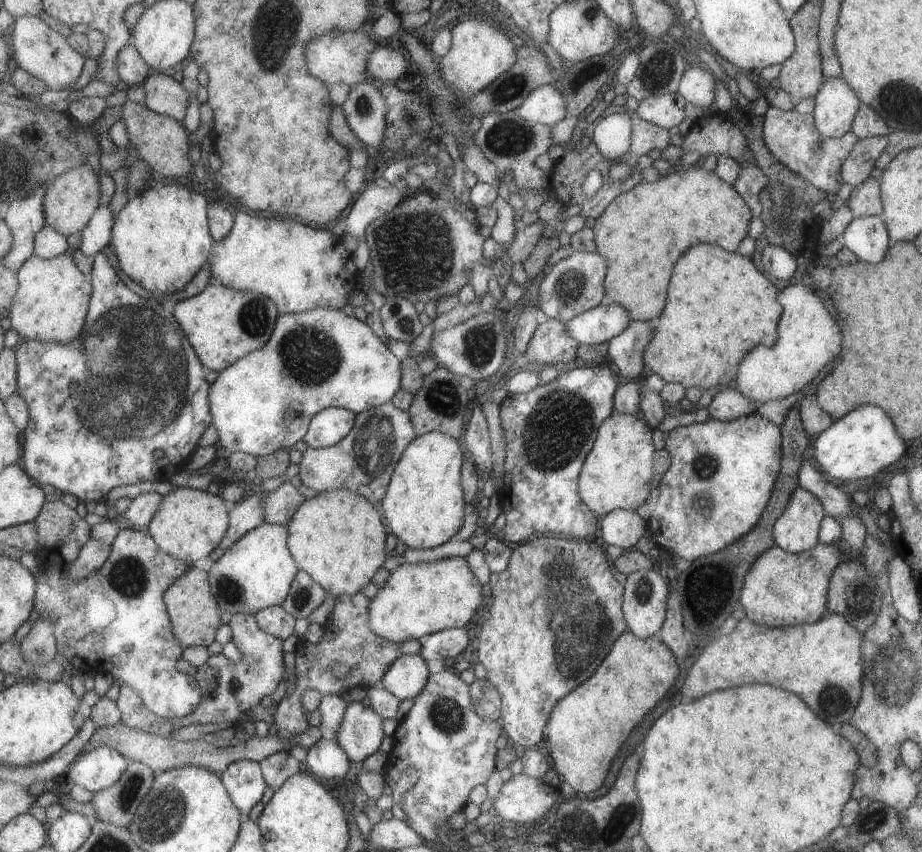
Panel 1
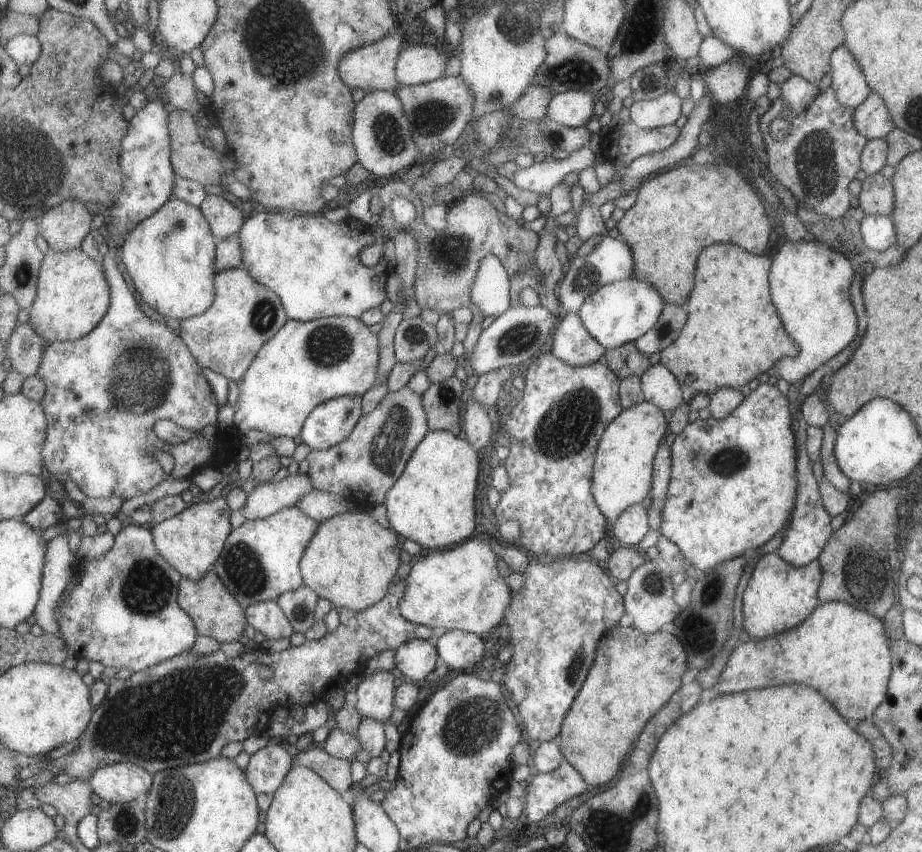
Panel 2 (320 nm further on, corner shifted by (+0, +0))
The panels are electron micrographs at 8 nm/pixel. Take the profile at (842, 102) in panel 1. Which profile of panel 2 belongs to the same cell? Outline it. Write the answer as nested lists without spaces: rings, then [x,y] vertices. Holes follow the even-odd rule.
[[[843,44],[830,54],[830,74],[836,99],[844,107],[855,108],[871,92],[856,60]]]

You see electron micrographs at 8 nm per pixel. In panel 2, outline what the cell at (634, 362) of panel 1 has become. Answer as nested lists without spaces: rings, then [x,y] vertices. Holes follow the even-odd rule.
[[[665,303],[657,322],[634,340],[634,345],[649,356],[667,348],[678,336],[686,321],[685,310],[676,304]]]

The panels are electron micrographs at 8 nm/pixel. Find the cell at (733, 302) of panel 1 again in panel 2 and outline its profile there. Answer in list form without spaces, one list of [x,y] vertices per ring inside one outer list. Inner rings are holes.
[[[713,244],[705,250],[701,250],[699,258],[697,258],[697,268],[695,268],[695,286],[691,290],[691,296],[687,300],[687,316],[685,324],[679,333],[679,336],[669,345],[667,348],[659,351],[660,362],[671,374],[675,377],[677,384],[679,384],[684,403],[688,401],[697,393],[703,392],[703,394],[710,395],[718,388],[729,387],[734,389],[740,389],[743,385],[749,382],[756,381],[759,374],[765,372],[771,366],[783,357],[797,356],[798,348],[793,342],[793,339],[784,331],[780,316],[777,314],[776,308],[770,299],[770,290],[768,285],[768,270],[771,266],[772,258],[767,254],[754,255],[747,252],[740,246],[733,246],[733,244]]]

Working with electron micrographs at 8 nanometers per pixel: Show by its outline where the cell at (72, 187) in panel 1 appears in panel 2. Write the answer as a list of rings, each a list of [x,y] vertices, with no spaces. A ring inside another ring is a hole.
[[[75,199],[54,206],[41,219],[40,234],[56,251],[79,249],[91,228],[91,214]]]

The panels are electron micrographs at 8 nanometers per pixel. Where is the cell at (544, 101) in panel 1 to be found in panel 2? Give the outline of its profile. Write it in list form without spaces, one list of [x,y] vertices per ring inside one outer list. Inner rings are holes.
[[[567,90],[553,94],[546,110],[547,118],[567,128],[586,125],[594,118],[593,100],[598,95],[585,91]]]

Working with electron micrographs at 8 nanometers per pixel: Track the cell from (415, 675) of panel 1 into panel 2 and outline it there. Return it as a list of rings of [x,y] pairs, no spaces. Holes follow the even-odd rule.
[[[413,639],[401,643],[394,654],[394,667],[401,672],[401,678],[416,684],[427,681],[435,668],[437,651],[430,640]]]

